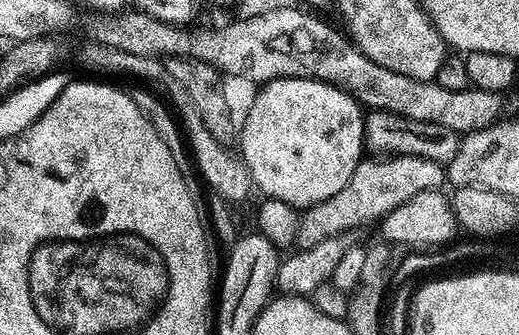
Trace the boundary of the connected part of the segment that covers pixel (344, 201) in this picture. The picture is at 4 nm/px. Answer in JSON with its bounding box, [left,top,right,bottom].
[295,155,444,249]

